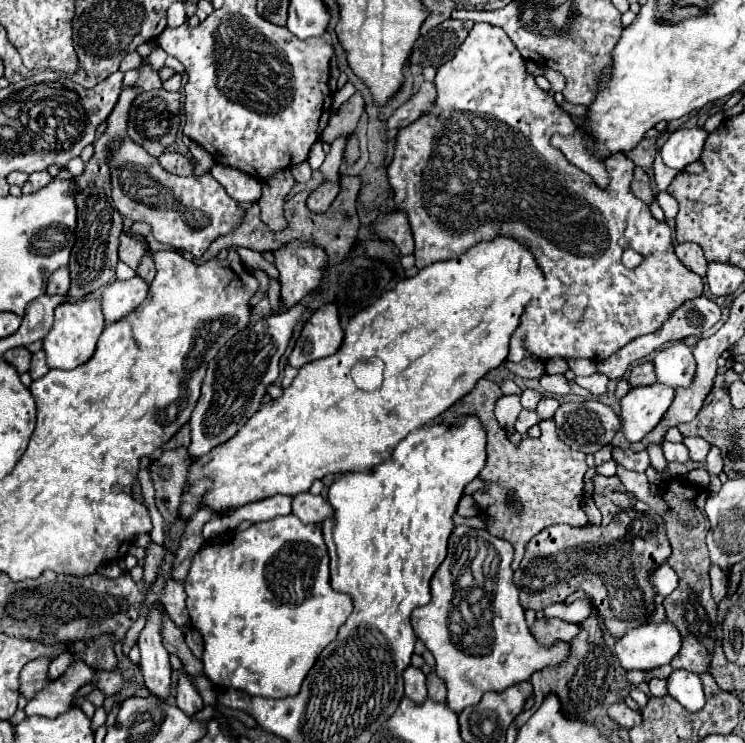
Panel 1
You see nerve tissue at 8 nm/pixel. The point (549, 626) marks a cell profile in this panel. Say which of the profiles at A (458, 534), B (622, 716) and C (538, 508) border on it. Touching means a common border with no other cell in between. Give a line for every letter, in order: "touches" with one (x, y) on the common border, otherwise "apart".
A: touches (542, 643)
B: apart
C: apart

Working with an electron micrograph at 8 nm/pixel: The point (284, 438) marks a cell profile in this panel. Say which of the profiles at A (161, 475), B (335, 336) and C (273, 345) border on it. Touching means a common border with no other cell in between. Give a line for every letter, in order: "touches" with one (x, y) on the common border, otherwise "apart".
A: touches (187, 471)
B: touches (328, 355)
C: touches (230, 437)

